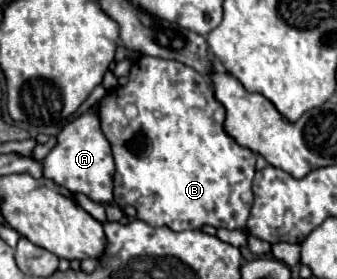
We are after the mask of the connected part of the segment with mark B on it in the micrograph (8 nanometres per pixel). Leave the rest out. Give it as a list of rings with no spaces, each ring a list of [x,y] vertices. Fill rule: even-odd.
[[[141,56],[131,72],[129,72],[129,82],[125,86],[119,86],[111,92],[105,94],[105,98],[101,100],[101,128],[105,138],[109,140],[111,148],[113,148],[113,158],[115,158],[115,202],[123,208],[127,204],[137,208],[137,218],[145,220],[149,226],[161,228],[161,226],[169,226],[171,230],[191,230],[191,228],[201,228],[205,224],[215,226],[215,228],[227,228],[227,230],[247,230],[247,218],[253,206],[253,192],[251,192],[251,184],[253,184],[253,176],[255,176],[255,154],[243,146],[239,146],[233,138],[229,138],[223,130],[223,120],[225,120],[225,110],[223,106],[215,100],[213,96],[213,88],[209,84],[209,80],[195,72],[193,68],[175,62],[175,60],[163,60],[163,58],[153,58],[153,56]],[[127,104],[135,104],[137,106],[137,116],[135,118],[127,118],[125,116],[125,106]]]

